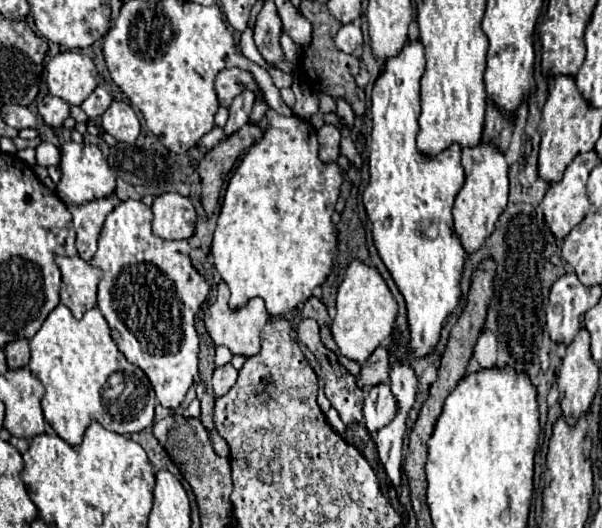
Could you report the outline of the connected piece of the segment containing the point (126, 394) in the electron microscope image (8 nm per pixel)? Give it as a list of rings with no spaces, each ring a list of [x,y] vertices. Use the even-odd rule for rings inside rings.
[[[58,305],[42,323],[40,331],[30,339],[30,373],[36,375],[46,393],[42,399],[42,409],[46,421],[52,425],[52,429],[68,443],[68,445],[78,445],[84,437],[84,431],[90,427],[90,423],[96,419],[102,427],[108,431],[120,433],[120,435],[130,435],[136,431],[142,431],[154,423],[154,389],[144,375],[142,369],[132,365],[118,349],[112,331],[102,317],[100,309],[94,307],[84,313],[84,317],[78,321],[66,305]]]

